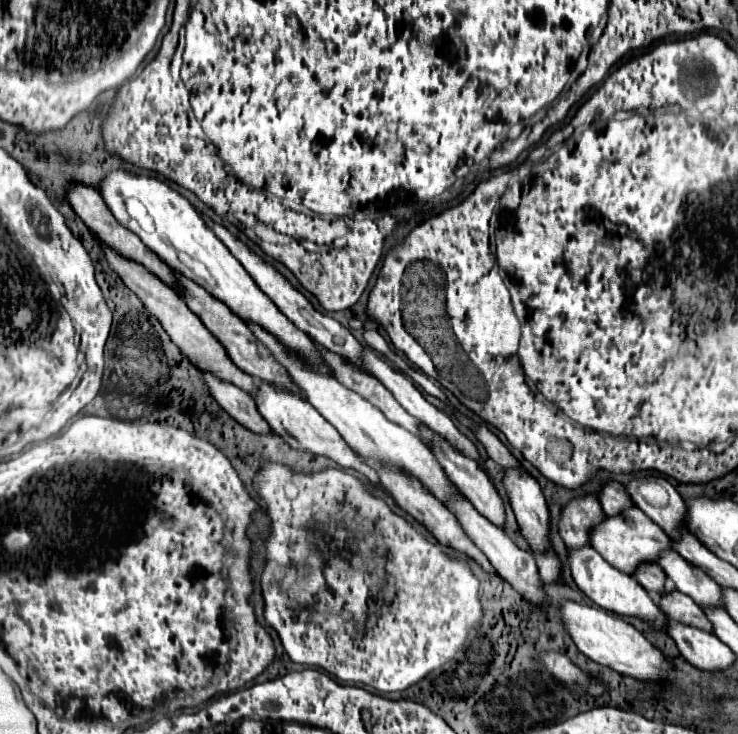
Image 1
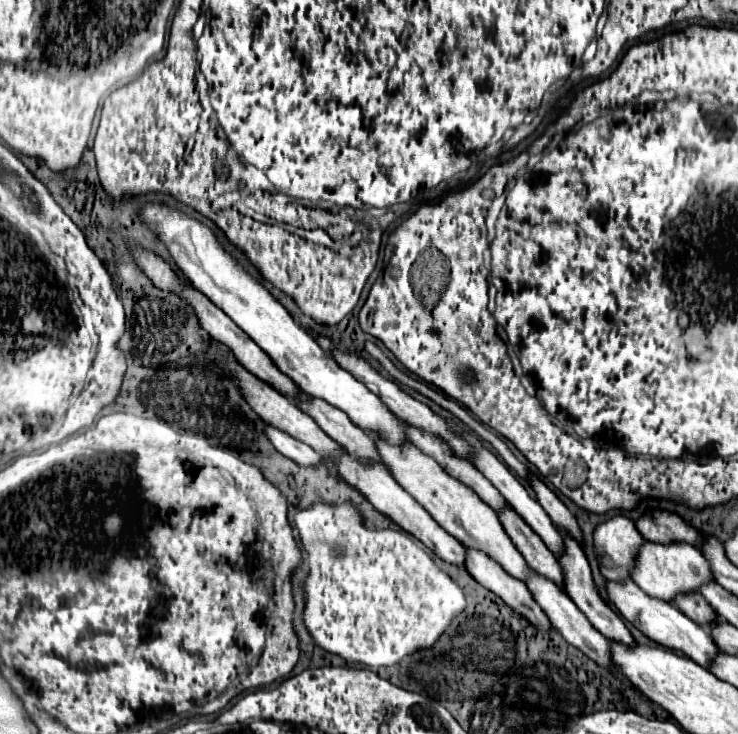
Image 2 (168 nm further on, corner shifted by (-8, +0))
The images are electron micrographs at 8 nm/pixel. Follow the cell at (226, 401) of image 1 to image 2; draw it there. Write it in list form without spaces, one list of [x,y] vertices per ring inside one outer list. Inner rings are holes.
[[[264,423],[264,433],[270,439],[270,443],[276,447],[276,451],[280,451],[282,455],[294,459],[300,465],[314,465],[314,463],[322,461],[322,457],[312,447],[308,447],[306,443],[294,439],[292,435],[280,431],[278,427],[272,427],[270,423]]]

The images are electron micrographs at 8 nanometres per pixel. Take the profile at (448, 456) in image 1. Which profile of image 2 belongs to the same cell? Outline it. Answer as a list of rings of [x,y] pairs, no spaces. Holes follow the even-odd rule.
[[[510,505],[498,511],[498,519],[516,549],[526,559],[526,563],[534,571],[540,571],[544,577],[560,585],[560,567],[556,567],[556,557],[552,555],[552,551],[548,551],[544,541],[528,527],[528,523]]]

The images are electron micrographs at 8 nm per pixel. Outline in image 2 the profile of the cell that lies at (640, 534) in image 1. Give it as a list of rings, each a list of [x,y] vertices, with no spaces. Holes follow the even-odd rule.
[[[648,539],[638,547],[638,553],[632,561],[630,577],[648,595],[660,597],[660,599],[670,601],[670,603],[676,597],[676,593],[696,591],[702,583],[712,581],[712,573],[708,571],[708,563],[704,563],[700,551],[696,547],[692,547],[690,543],[680,543],[680,541],[654,543]]]

